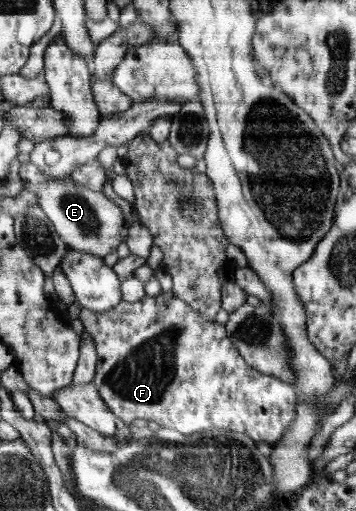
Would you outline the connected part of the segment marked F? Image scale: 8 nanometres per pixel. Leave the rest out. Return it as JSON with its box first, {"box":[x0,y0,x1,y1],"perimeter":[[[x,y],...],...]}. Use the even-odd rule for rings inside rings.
{"box":[79,291,298,447],"perimeter":[[[162,291],[154,297],[145,295],[134,303],[122,300],[105,312],[83,307],[79,318],[96,348],[97,366],[92,381],[101,399],[123,422],[131,425],[135,418],[154,420],[185,436],[211,430],[237,432],[273,447],[296,418],[298,396],[294,386],[273,375],[257,373],[237,350],[224,324],[206,319],[172,291]]]}

